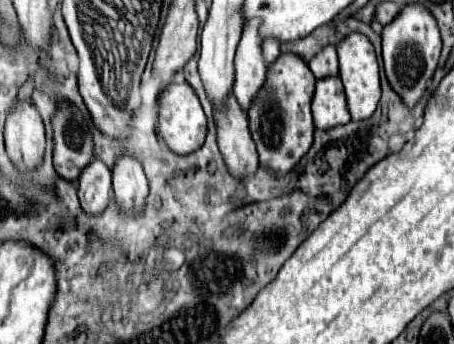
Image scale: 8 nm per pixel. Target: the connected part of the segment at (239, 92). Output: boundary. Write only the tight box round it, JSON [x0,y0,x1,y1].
[233,18,265,110]

